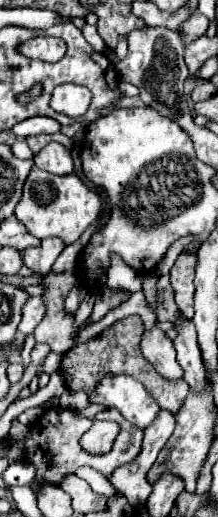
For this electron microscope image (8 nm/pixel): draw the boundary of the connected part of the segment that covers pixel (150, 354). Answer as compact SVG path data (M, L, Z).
M154 324L150 330L144 330L140 342L142 356L168 380L182 378L182 368L174 356L174 342Z

